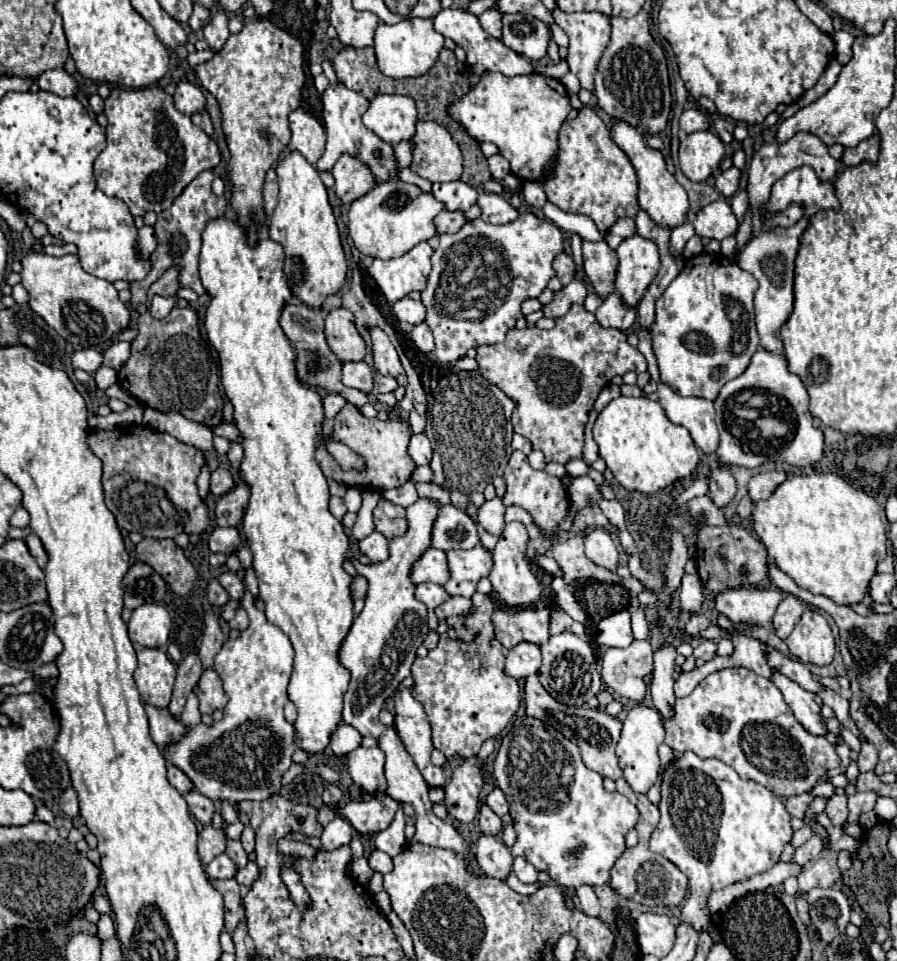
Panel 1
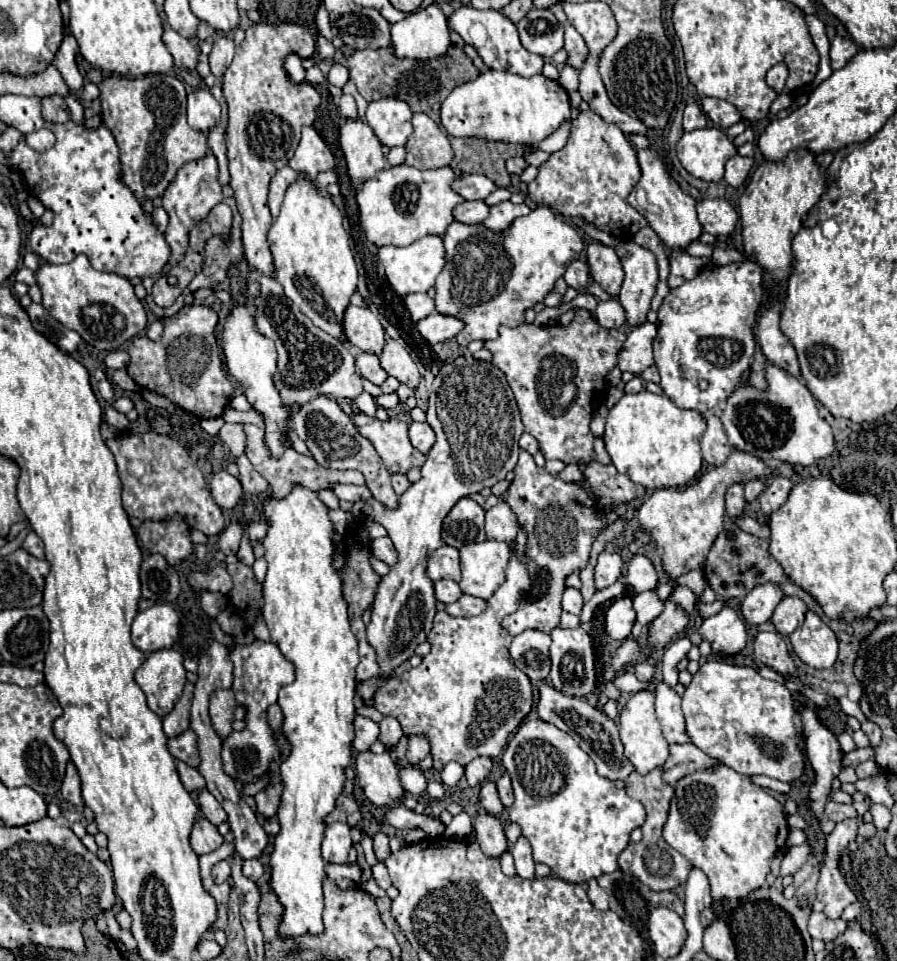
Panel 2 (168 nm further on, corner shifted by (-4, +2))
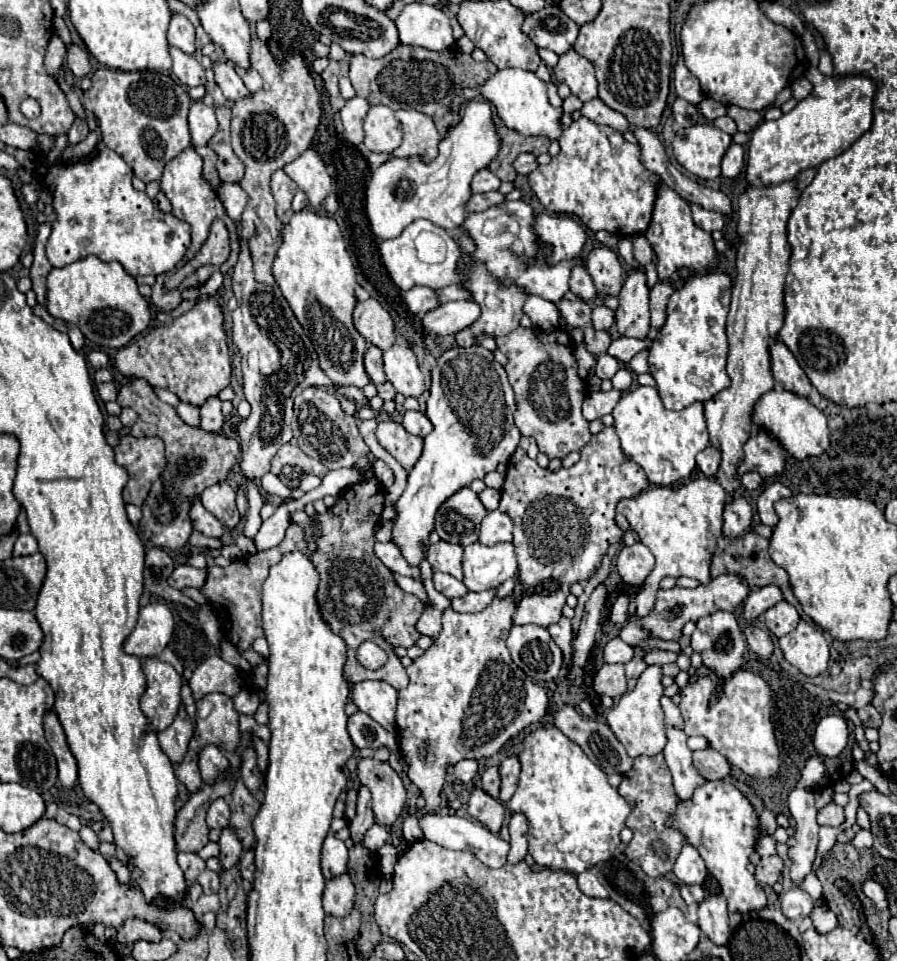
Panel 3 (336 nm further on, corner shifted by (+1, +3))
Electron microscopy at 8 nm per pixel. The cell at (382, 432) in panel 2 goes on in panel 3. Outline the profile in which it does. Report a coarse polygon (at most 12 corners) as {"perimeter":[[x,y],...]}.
{"perimeter":[[378,422],[374,434],[406,470],[422,456],[422,438],[402,424]]}

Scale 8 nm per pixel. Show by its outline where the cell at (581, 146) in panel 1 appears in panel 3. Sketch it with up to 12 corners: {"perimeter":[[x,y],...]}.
{"perimeter":[[584,116],[528,184],[550,214],[644,234],[660,178]]}

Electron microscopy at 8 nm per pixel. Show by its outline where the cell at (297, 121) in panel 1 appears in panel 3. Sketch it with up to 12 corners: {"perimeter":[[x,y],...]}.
{"perimeter":[[308,146],[284,172],[320,210],[332,192],[328,170]]}

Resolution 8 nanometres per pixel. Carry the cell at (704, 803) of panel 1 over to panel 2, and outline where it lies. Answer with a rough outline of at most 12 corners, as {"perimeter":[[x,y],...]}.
{"perimeter":[[719,765],[675,785],[665,841],[711,895],[757,891],[783,805]]}

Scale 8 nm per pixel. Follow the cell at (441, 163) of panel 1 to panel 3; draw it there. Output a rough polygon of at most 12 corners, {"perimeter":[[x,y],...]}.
{"perimeter":[[398,110],[404,140],[396,158],[432,158],[440,134],[418,110]]}

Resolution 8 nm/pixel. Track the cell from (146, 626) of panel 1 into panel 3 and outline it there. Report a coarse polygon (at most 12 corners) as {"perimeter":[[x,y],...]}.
{"perimeter":[[164,602],[140,608],[124,650],[160,656],[174,632]]}

